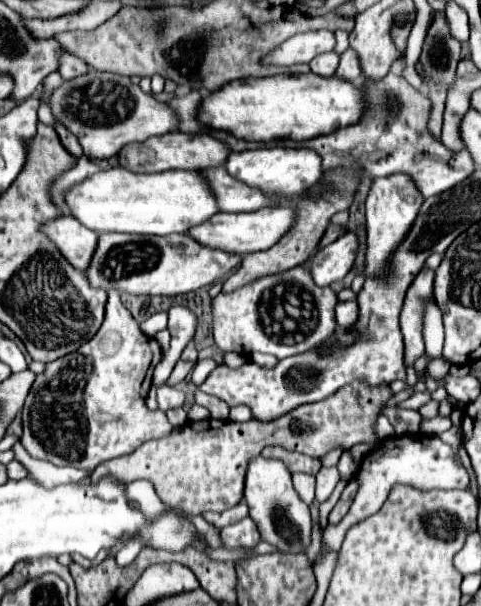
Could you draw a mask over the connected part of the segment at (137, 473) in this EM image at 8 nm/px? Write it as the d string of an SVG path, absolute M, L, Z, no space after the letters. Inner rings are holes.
M349 383L347 387L339 389L335 395L319 401L319 403L309 403L309 405L299 405L293 411L273 419L273 421L257 421L251 419L247 423L235 423L235 421L219 421L219 419L205 419L205 421L187 421L181 429L173 429L169 435L161 439L147 441L139 449L135 449L131 455L123 455L117 459L109 459L101 463L93 475L91 481L103 477L103 475L115 475L123 479L125 483L137 481L137 479L147 479L155 485L157 495L161 501L173 509L181 509L183 513L189 515L203 515L205 511L225 511L235 507L243 498L243 481L245 481L245 471L247 471L247 459L251 455L257 455L263 451L265 445L281 445L291 451L299 451L303 455L321 459L327 455L333 447L343 447L351 449L360 443L373 443L377 441L373 433L373 423L379 417L385 401L391 397L389 385L379 385L379 387L367 387L365 383Z

